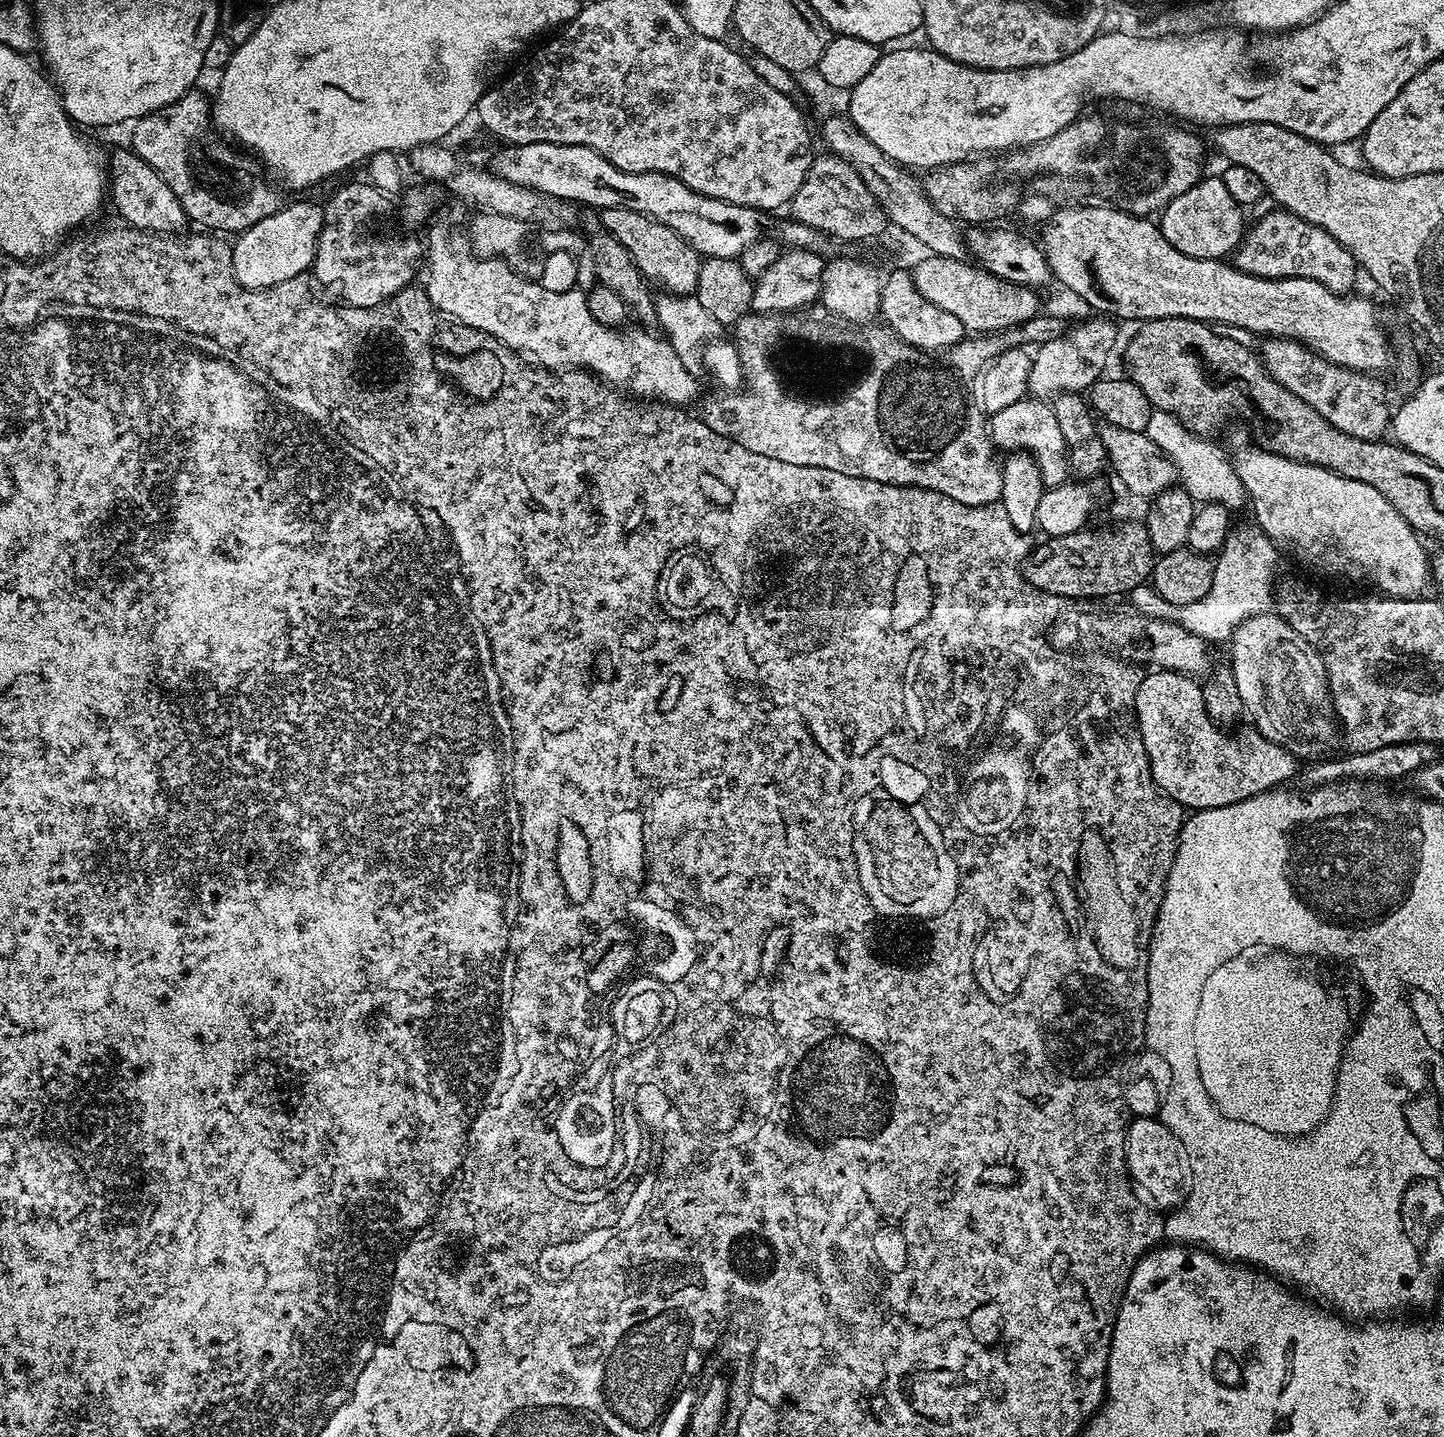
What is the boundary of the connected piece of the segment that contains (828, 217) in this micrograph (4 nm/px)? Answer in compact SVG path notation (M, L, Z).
M833 154L817 155L806 174L806 182L798 186L790 205L791 219L806 226L814 226L825 237L836 240L872 240L883 237L886 217L874 194L863 184L859 173L841 157Z

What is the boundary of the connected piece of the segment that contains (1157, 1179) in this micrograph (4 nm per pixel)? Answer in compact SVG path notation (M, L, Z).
M1141 1116L1129 1123L1124 1134L1124 1164L1135 1191L1153 1209L1175 1210L1188 1197L1188 1164L1182 1142L1156 1116Z

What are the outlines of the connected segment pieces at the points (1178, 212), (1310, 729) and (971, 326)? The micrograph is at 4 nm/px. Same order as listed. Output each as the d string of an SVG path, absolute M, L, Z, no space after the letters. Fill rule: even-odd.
M1219 175L1197 180L1190 190L1186 190L1169 202L1159 213L1158 227L1160 233L1182 254L1190 254L1190 258L1203 260L1224 260L1228 255L1235 253L1245 231L1242 206L1230 198L1224 183Z
M1275 614L1242 622L1233 633L1230 646L1238 698L1242 698L1247 719L1252 719L1251 727L1301 761L1327 757L1336 740L1338 744L1338 721L1328 694L1326 666L1316 648Z
M932 255L910 271L918 294L922 294L926 302L934 302L934 306L946 310L946 314L954 314L954 318L958 318L964 329L972 334L1000 334L1042 312L1036 297L1039 296L1037 289L1008 284L983 267L968 262Z

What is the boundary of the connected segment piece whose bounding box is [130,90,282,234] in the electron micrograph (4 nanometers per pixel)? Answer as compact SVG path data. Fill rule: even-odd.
M199 90L188 92L178 102L166 106L163 112L152 112L135 121L133 128L136 129L132 132L131 151L141 156L166 182L166 186L174 190L178 202L182 202L182 210L193 225L201 224L204 228L212 228L204 230L215 230L220 234L239 234L254 226L254 222L270 218L270 214L281 208L282 199L280 200L279 194L264 181L266 172L260 161L223 139L216 140L217 133L212 123L209 97L204 97Z

